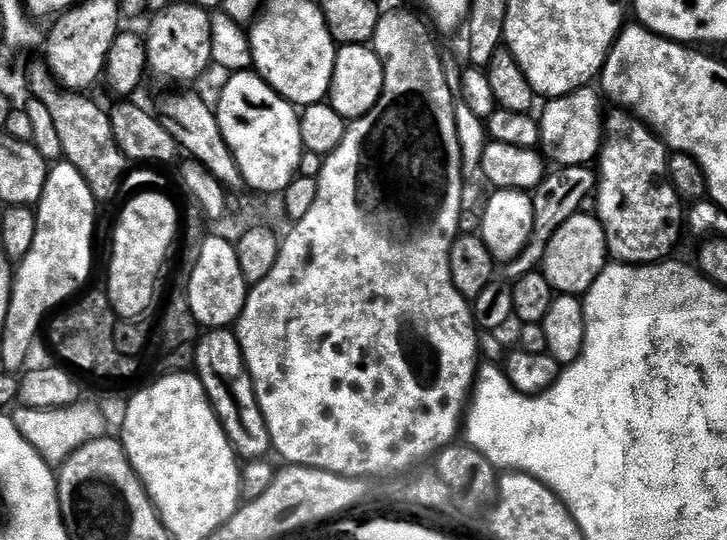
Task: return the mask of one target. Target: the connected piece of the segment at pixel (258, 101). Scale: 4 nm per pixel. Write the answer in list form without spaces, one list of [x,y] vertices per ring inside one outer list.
[[[249,70],[231,73],[226,88],[221,92],[221,101],[215,114],[222,138],[226,138],[226,146],[230,154],[234,154],[234,162],[238,162],[238,170],[245,185],[249,189],[252,187],[256,194],[283,194],[286,186],[290,186],[290,182],[301,171],[300,159],[306,156],[300,129],[300,112],[288,100],[281,98],[260,75]]]

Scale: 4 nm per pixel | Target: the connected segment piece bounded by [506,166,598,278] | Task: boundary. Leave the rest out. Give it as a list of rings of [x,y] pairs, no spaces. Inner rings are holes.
[[[563,166],[555,169],[557,172],[549,171],[540,187],[535,189],[532,201],[534,202],[534,230],[532,240],[528,243],[528,248],[518,259],[507,265],[506,272],[512,278],[525,276],[527,272],[535,272],[544,263],[544,255],[548,249],[550,238],[560,226],[571,216],[581,215],[584,203],[593,199],[598,188],[598,176],[591,167],[581,166],[578,168],[566,168]]]

